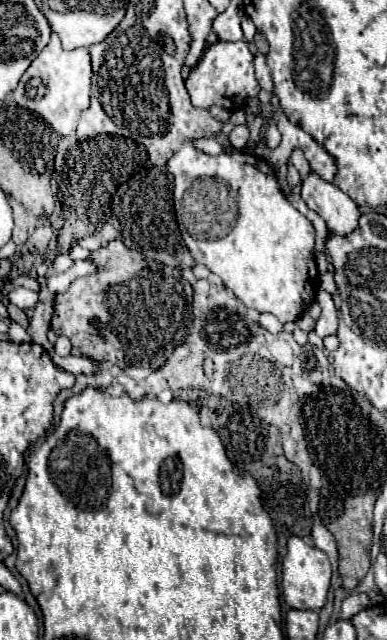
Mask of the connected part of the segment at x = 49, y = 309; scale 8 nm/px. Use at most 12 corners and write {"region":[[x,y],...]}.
{"region":[[39,283],[39,301],[27,331],[47,351],[47,329],[53,315],[53,295]]}

